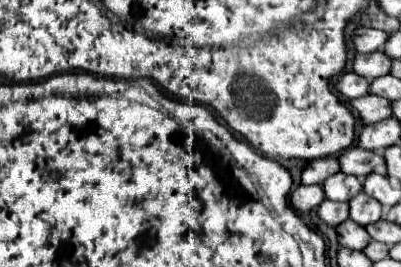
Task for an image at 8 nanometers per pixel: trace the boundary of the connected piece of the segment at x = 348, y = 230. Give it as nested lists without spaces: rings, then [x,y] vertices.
[[[345,220],[343,224],[339,224],[337,228],[337,242],[343,248],[351,248],[351,250],[363,250],[369,244],[369,234],[363,226],[355,224],[353,220]]]

